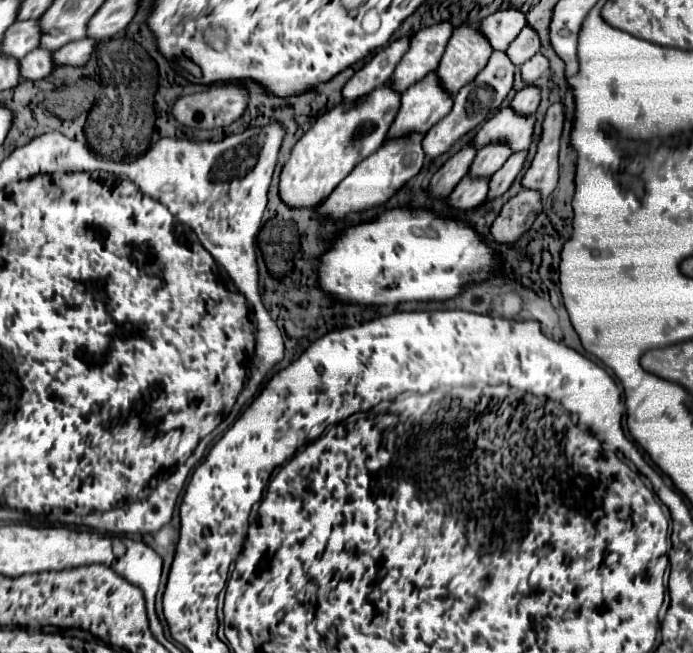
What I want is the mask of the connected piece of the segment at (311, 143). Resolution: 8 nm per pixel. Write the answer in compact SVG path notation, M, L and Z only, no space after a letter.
M388 85L378 87L368 97L356 103L342 103L324 113L294 145L288 161L282 167L278 181L280 199L292 209L316 207L330 191L362 161L372 155L386 139L386 133L400 109L400 95Z

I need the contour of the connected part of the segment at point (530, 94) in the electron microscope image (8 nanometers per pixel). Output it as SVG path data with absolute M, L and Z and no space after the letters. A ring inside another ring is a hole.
M530 85L530 87L524 87L522 91L516 93L516 97L510 103L510 109L514 113L526 117L526 115L532 115L536 111L538 103L540 103L540 89Z

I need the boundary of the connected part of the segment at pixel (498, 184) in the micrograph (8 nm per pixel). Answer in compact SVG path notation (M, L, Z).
M526 151L510 155L510 159L508 159L508 161L490 177L486 201L492 201L492 199L496 199L496 197L502 197L502 195L508 191L508 187L510 187L512 181L516 179L518 171L522 169L524 159L526 159Z

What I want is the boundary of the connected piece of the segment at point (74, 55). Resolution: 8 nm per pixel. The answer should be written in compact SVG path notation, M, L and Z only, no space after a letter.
M88 37L64 45L62 49L52 53L54 67L64 67L64 65L68 65L68 67L82 67L82 65L86 65L88 59L90 59L92 47L94 47L94 41L88 39Z

